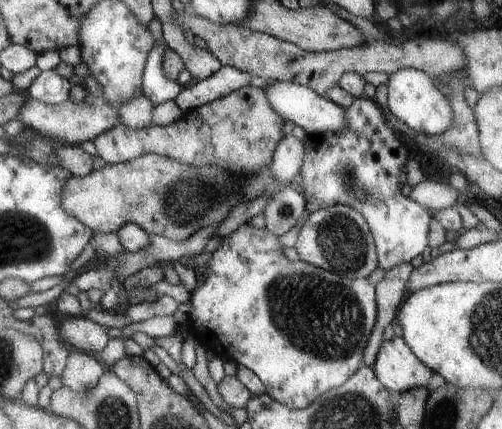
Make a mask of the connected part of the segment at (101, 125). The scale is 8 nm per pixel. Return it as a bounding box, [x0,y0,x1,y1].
[16,96,118,145]

